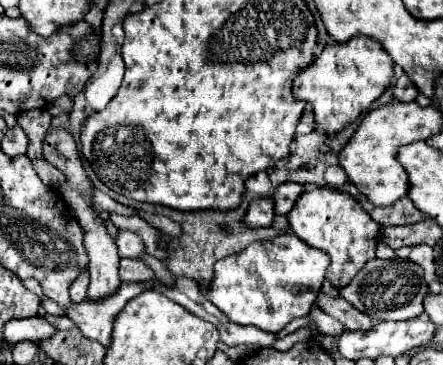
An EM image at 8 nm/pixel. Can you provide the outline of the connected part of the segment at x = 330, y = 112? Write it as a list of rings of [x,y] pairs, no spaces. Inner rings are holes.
[[[356,36],[344,44],[328,44],[322,54],[294,78],[292,94],[306,100],[314,108],[316,126],[326,134],[338,134],[350,126],[392,82],[392,58],[364,36]]]

